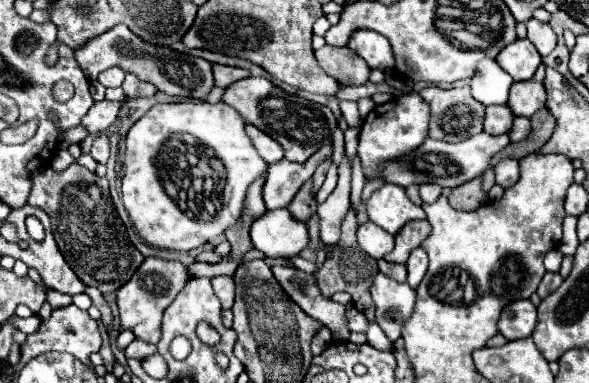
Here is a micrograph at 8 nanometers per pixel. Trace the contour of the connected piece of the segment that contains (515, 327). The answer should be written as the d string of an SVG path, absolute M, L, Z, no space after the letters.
M528 299L506 305L498 321L498 329L506 339L530 337L534 327L536 327L536 307Z

